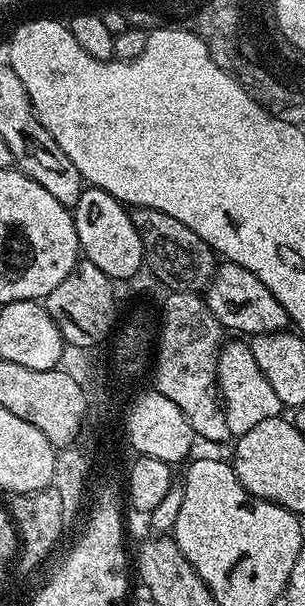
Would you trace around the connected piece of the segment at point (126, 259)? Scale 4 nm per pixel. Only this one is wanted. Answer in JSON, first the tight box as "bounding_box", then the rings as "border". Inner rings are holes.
{"bounding_box":[72,186,143,279],"border":[[[98,186],[83,189],[79,202],[72,209],[78,249],[85,261],[96,264],[109,278],[133,279],[143,269],[140,235],[130,219],[131,211]]]}

